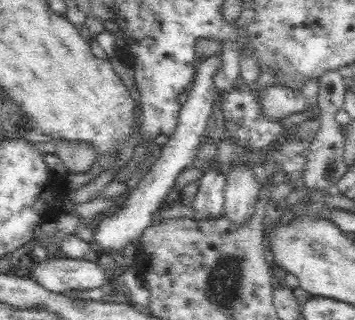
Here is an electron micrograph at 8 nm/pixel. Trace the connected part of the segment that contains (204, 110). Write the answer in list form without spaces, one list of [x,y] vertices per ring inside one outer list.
[[[222,50],[196,61],[194,78],[187,90],[188,99],[180,108],[175,134],[167,144],[162,146],[158,159],[151,161],[148,169],[141,175],[139,180],[136,180],[125,206],[107,213],[99,220],[95,242],[107,252],[116,252],[121,250],[127,242],[137,240],[137,236],[151,224],[153,213],[160,210],[169,199],[172,199],[170,191],[177,175],[184,168],[192,166],[198,146],[204,139],[203,134],[207,132],[209,118],[211,118],[211,114],[215,110],[215,102],[221,98],[221,92],[215,86],[215,76],[217,76],[217,72],[219,72],[219,68],[223,64],[223,56],[221,55]]]

